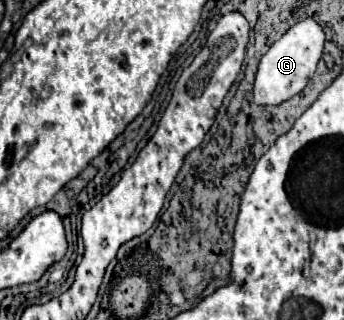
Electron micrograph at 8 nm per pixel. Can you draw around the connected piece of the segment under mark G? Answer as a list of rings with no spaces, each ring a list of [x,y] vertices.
[[[305,18],[295,26],[291,26],[281,36],[281,40],[277,40],[259,60],[255,86],[253,86],[253,102],[259,106],[277,106],[299,94],[317,70],[317,62],[323,54],[323,44],[325,44],[325,34],[315,20]]]

